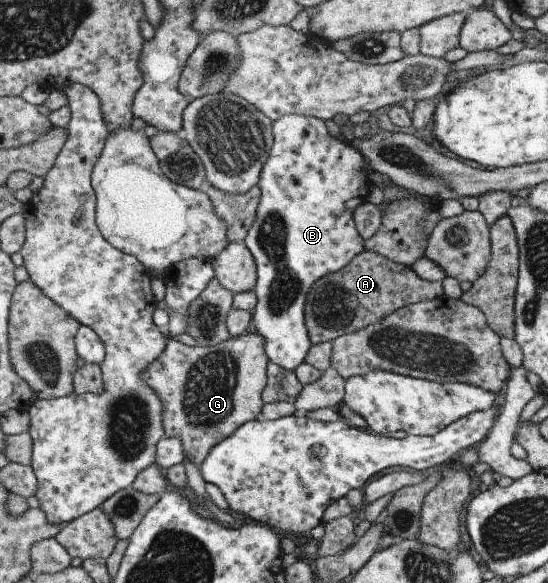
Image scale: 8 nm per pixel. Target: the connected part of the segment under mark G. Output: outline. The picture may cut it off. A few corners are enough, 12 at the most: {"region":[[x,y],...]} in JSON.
{"region":[[167,337],[139,378],[201,470],[264,405],[264,340]]}

